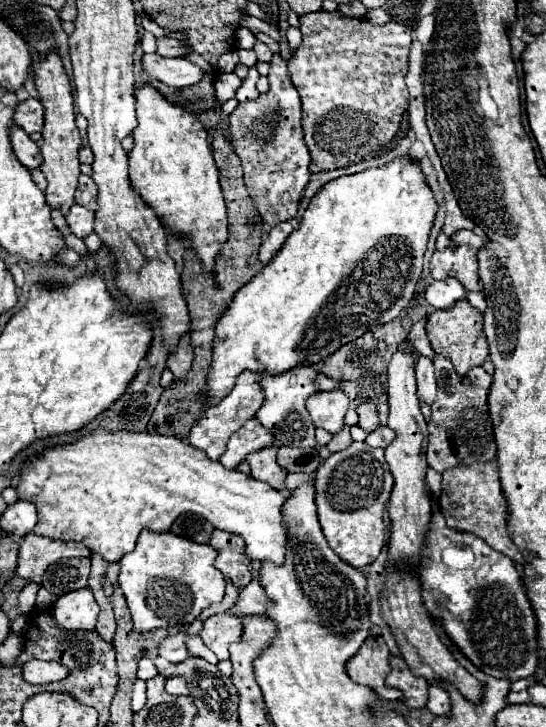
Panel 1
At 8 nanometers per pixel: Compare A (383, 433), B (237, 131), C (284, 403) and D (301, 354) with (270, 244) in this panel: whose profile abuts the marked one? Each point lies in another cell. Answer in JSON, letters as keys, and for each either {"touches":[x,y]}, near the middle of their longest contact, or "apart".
{"A":"apart","B":{"touches":[279,221]},"C":"apart","D":{"touches":[279,249]}}

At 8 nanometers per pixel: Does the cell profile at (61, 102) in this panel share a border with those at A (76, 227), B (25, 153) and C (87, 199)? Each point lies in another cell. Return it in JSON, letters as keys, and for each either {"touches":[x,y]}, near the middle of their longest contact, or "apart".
{"A":{"touches":[70,208]},"B":{"touches":[41,156]},"C":{"touches":[76,188]}}

